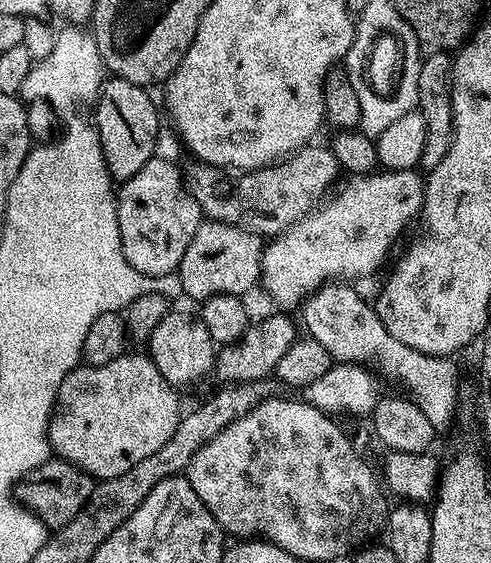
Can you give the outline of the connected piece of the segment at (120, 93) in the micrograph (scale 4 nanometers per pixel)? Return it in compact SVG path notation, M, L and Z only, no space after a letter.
M109 77L104 80L95 104L95 126L101 138L101 148L109 174L114 180L130 179L149 159L157 147L157 107L150 92L126 79Z

